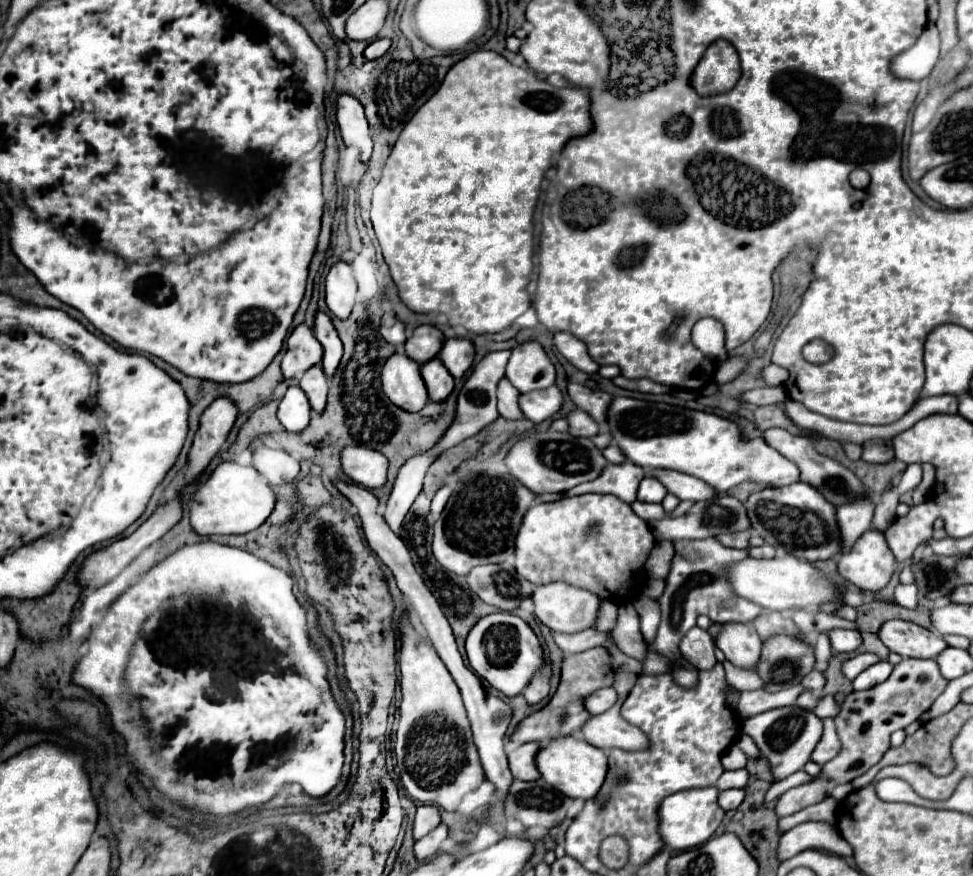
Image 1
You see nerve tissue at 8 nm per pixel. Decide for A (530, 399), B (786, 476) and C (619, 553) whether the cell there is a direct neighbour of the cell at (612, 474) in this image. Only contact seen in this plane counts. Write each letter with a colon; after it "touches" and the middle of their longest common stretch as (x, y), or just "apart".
A: apart
B: touches (636, 464)
C: touches (602, 493)

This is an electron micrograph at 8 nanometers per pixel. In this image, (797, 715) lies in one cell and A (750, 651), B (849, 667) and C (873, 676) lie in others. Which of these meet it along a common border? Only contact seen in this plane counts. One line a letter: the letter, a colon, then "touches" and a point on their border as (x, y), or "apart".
A: apart
B: apart
C: apart

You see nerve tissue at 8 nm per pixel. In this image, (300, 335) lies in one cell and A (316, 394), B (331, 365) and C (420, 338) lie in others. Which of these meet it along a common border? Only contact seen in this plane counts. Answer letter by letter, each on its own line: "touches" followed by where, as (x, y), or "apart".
A: touches (307, 369)
B: touches (319, 344)
C: apart

